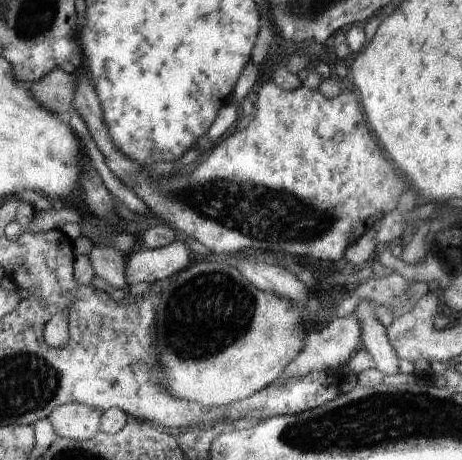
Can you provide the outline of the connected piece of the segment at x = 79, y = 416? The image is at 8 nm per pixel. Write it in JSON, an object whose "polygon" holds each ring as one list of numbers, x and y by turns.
{"polygon":[[69,403,53,409,48,419,59,437,87,441,100,431,101,416,102,412,91,405]]}

